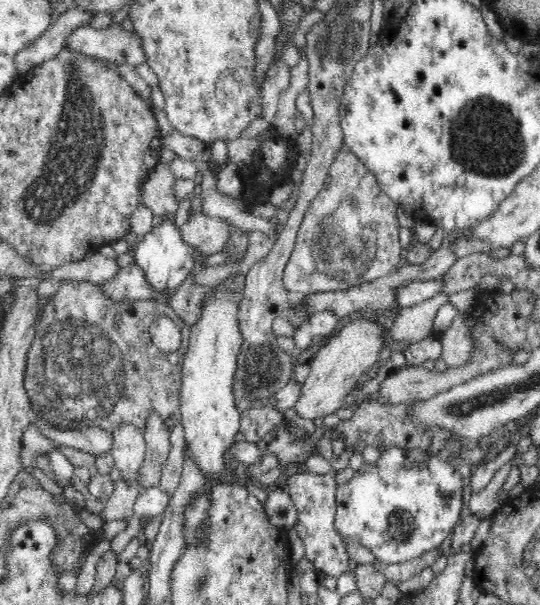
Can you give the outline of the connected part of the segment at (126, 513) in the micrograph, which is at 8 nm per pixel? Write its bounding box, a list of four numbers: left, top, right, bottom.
[100,479,140,523]

